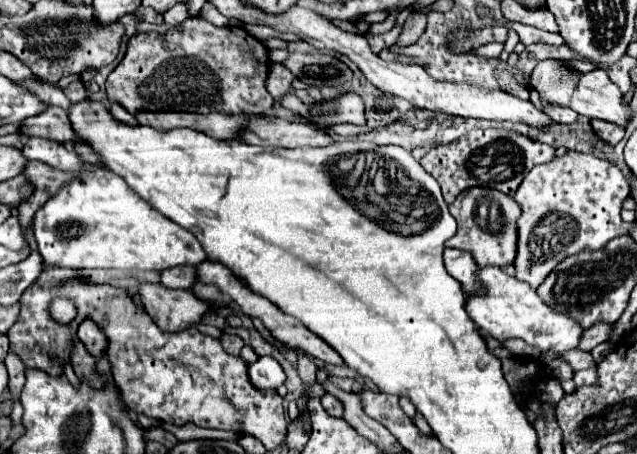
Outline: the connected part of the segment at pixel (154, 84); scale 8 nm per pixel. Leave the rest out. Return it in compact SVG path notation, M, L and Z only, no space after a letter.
M192 16L180 24L180 30L170 30L164 36L158 32L136 34L128 40L122 62L110 72L106 80L106 94L110 102L122 104L130 114L138 110L172 110L172 112L198 112L198 114L266 114L274 98L266 90L270 74L270 58L264 42L250 36L238 26L214 26L200 16Z

